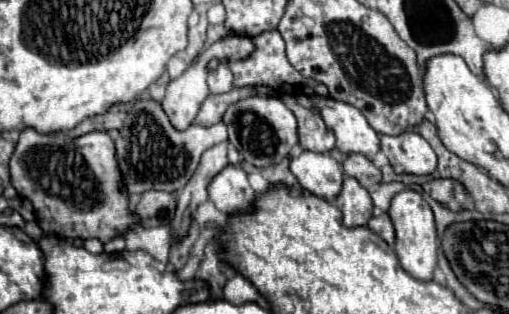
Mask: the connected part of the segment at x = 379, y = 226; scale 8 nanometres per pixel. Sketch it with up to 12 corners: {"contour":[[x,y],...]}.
{"contour":[[389,214],[373,216],[367,226],[389,246],[395,244],[395,228]]}

